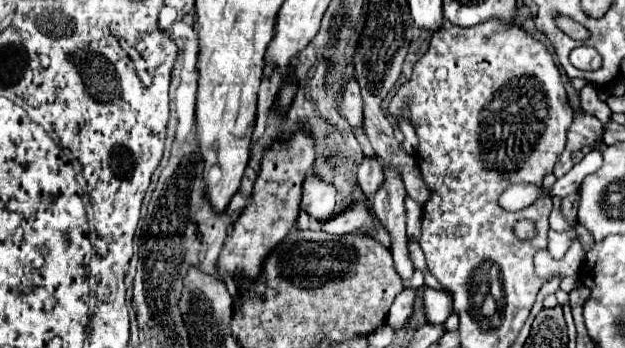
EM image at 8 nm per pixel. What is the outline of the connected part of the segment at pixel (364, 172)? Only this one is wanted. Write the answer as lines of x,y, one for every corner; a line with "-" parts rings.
363,159
359,171
357,171
357,181
359,187
363,191
363,195
367,199
371,199
375,195
375,191
379,191
379,187
383,185
383,165
377,159

